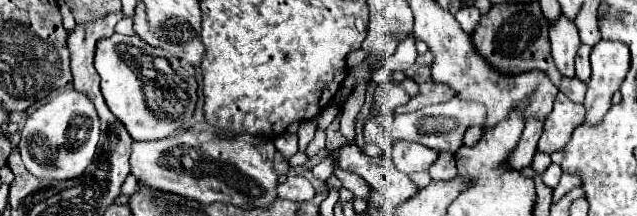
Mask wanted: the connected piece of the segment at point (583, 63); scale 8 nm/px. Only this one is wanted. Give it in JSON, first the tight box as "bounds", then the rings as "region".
{"bounds":[576,45,592,83],"region":[[[580,45],[578,55],[576,55],[576,77],[584,83],[590,81],[590,59],[588,59],[590,51],[592,51],[592,47]]]}

